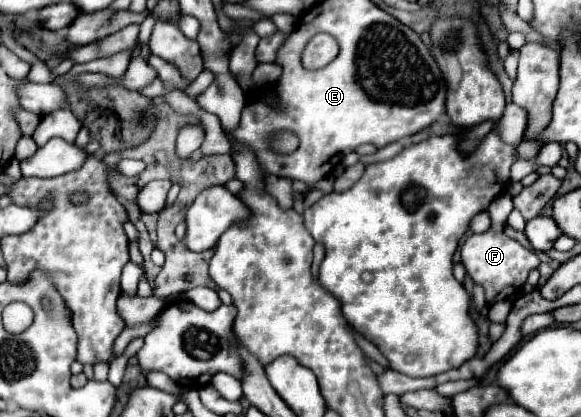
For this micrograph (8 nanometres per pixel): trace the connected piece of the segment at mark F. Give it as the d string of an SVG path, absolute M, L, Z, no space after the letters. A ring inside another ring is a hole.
M504 192L498 198L494 198L494 202L488 208L488 214L492 218L492 228L484 234L470 234L464 240L462 250L460 250L462 252L462 264L464 264L466 272L470 274L470 278L474 282L484 286L488 304L494 304L494 302L500 302L504 298L514 296L522 288L522 284L526 282L528 272L540 264L538 256L532 250L520 246L516 240L508 238L502 232L502 226L504 226L510 212L512 212L512 196L508 192Z

